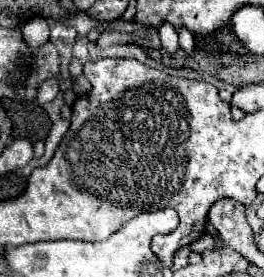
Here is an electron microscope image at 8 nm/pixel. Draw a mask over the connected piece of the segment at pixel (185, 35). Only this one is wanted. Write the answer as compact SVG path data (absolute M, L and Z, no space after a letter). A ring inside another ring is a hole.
M181 28L181 30L179 30L179 48L181 48L181 50L185 48L185 52L191 54L191 52L193 52L193 46L195 46L195 38L193 38L193 34L191 34L189 30Z

